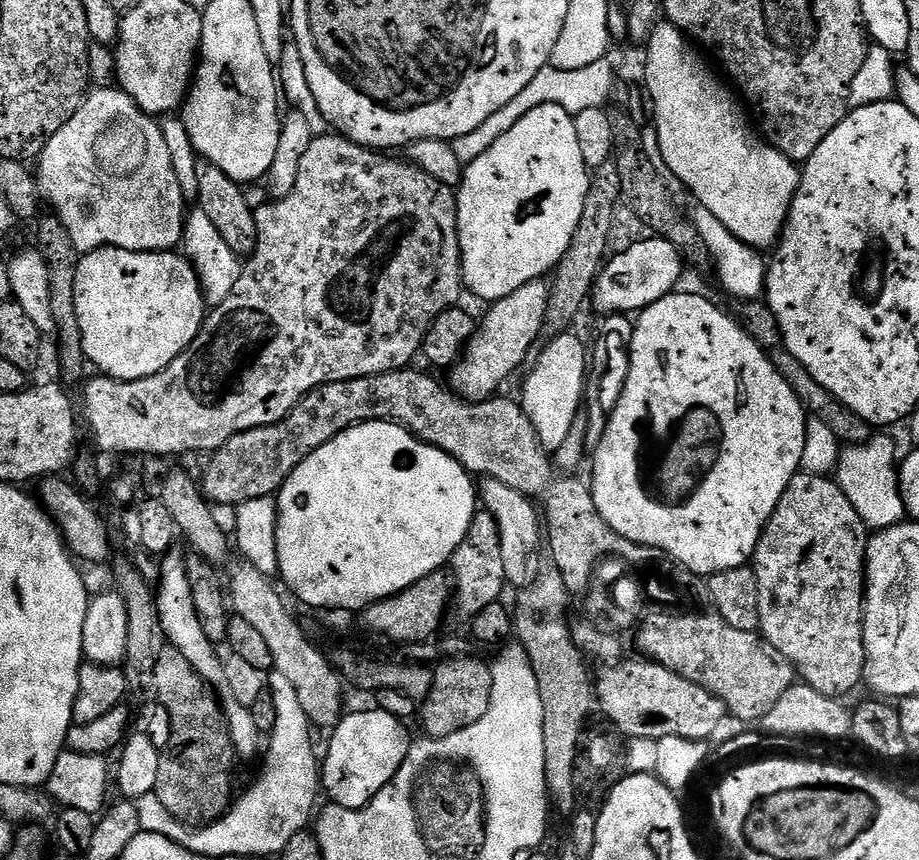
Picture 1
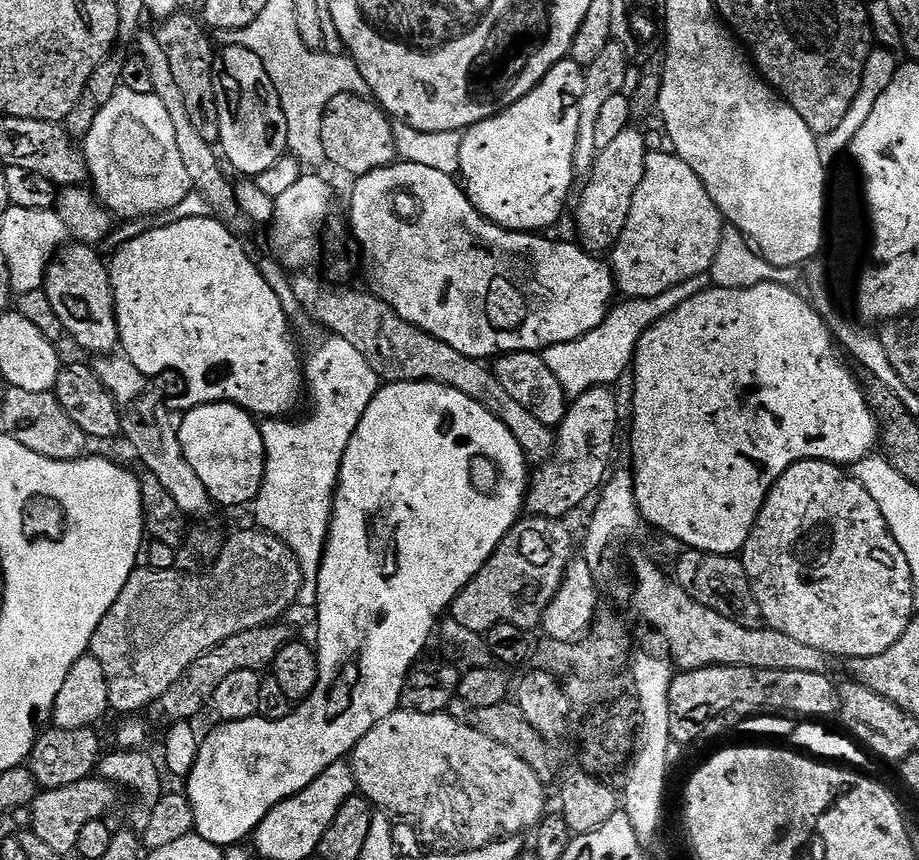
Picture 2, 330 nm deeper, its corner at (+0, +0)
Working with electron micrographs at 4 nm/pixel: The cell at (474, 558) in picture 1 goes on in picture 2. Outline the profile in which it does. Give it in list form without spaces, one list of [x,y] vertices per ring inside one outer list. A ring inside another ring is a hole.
[[[608,386],[591,388],[571,401],[568,413],[555,429],[556,455],[531,473],[526,493],[526,508],[531,515],[564,520],[603,488],[613,467],[612,451],[620,428],[620,404],[612,391]]]

